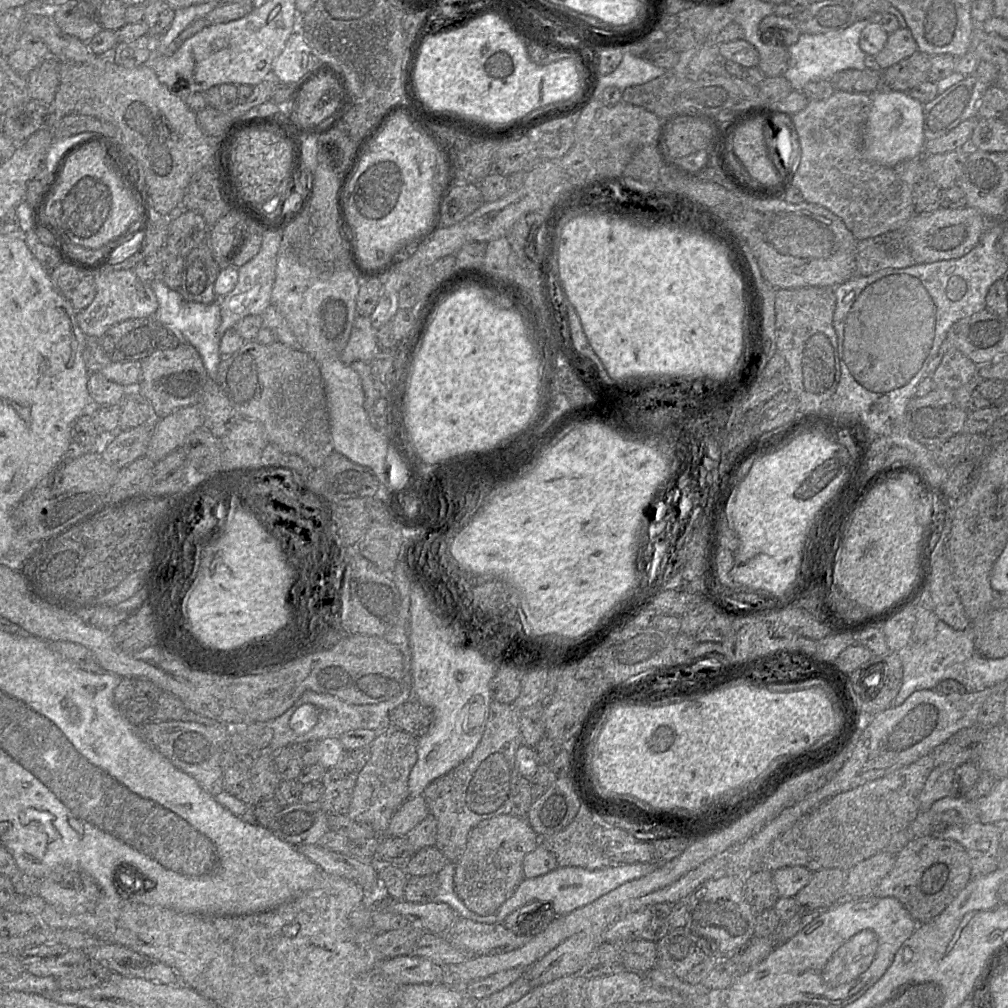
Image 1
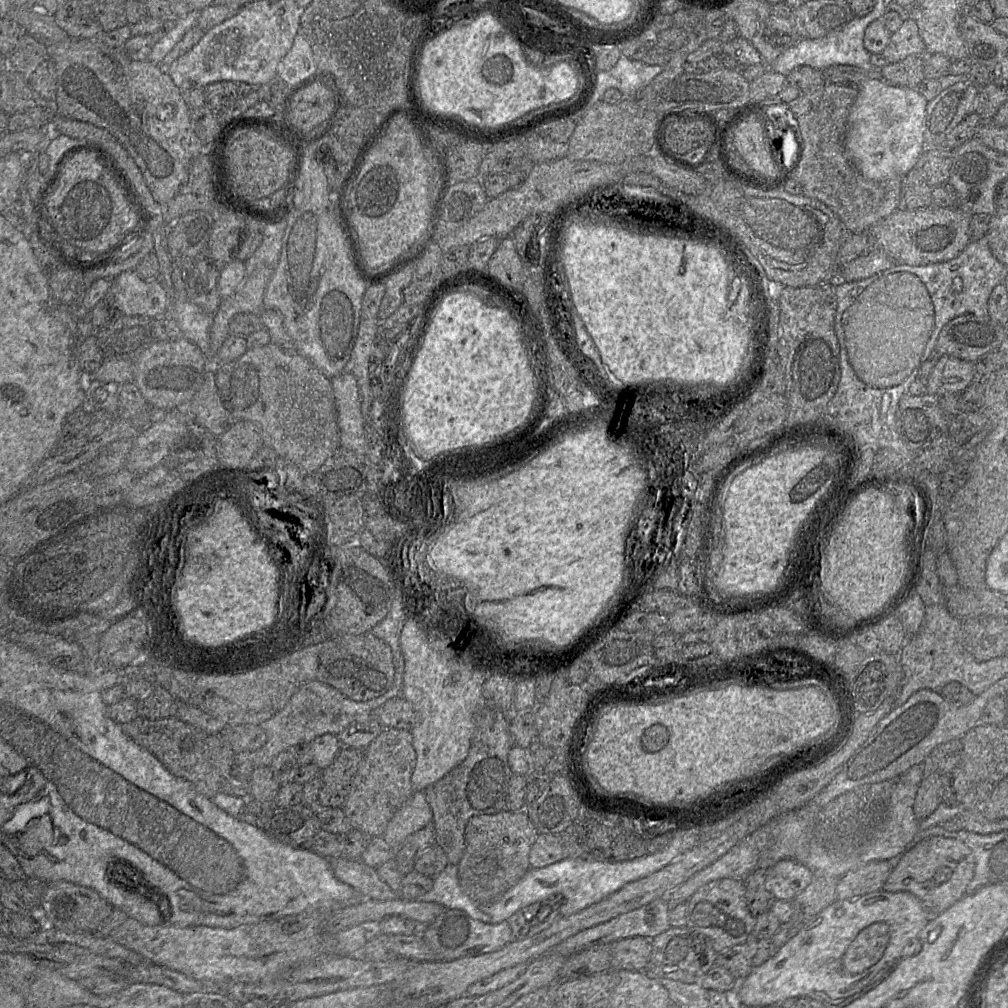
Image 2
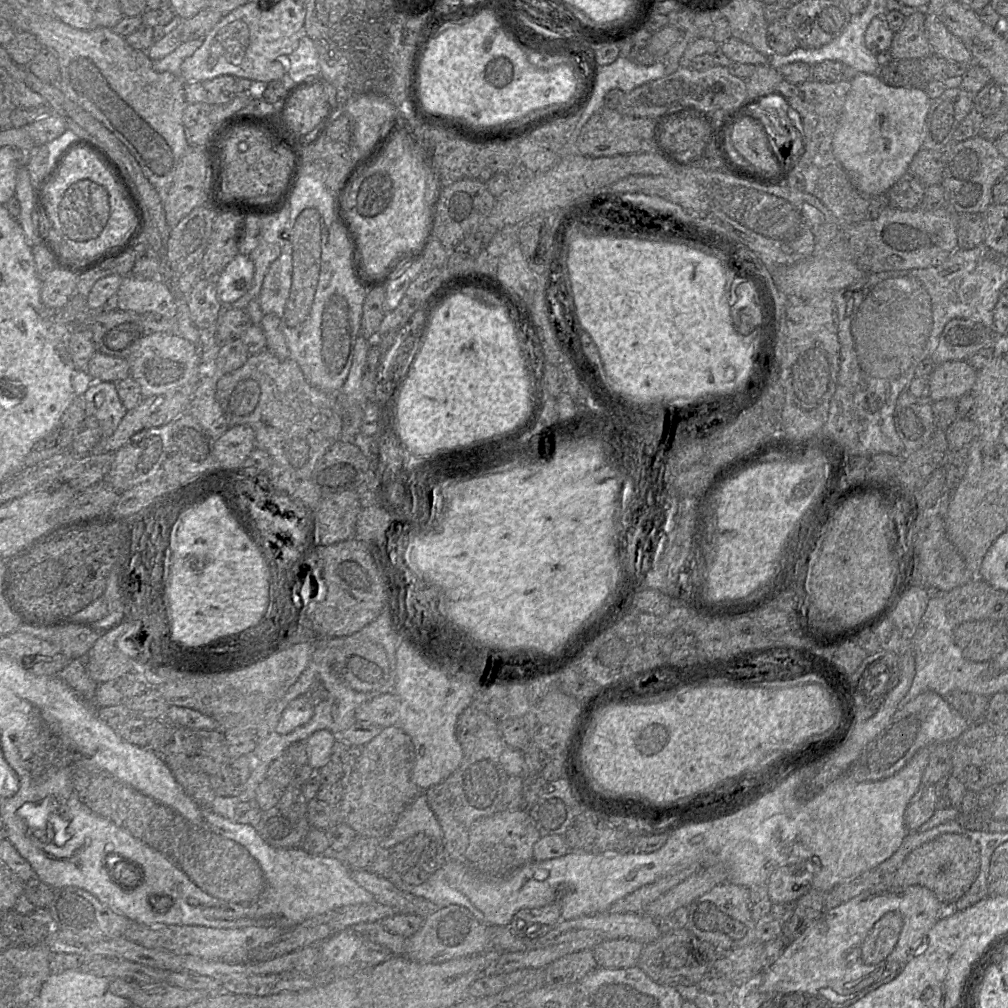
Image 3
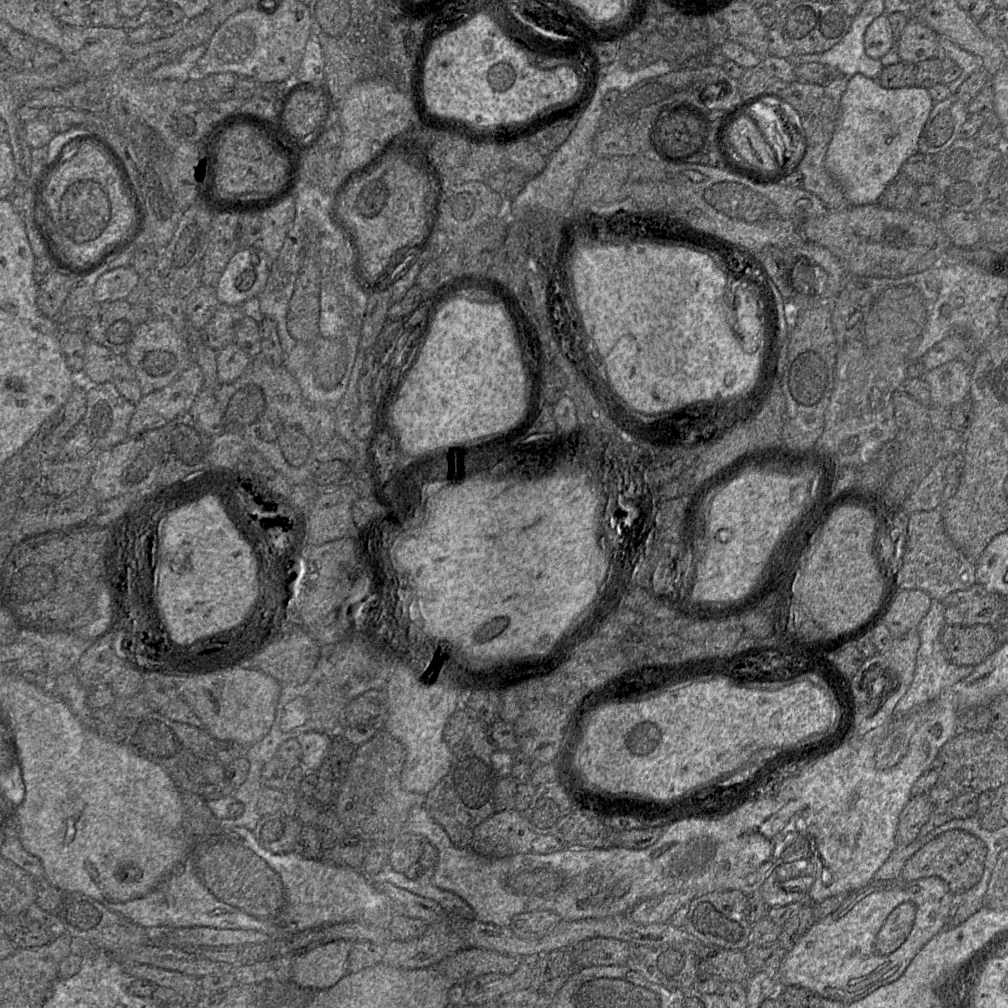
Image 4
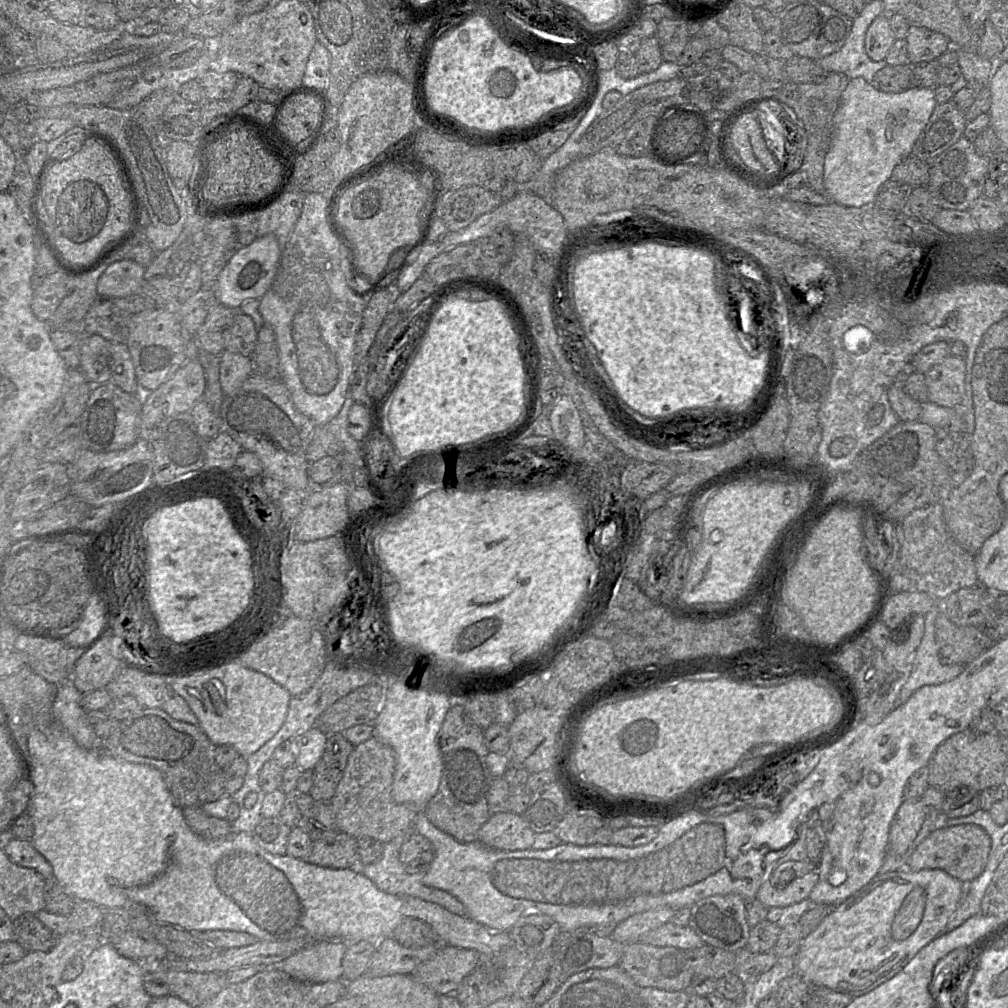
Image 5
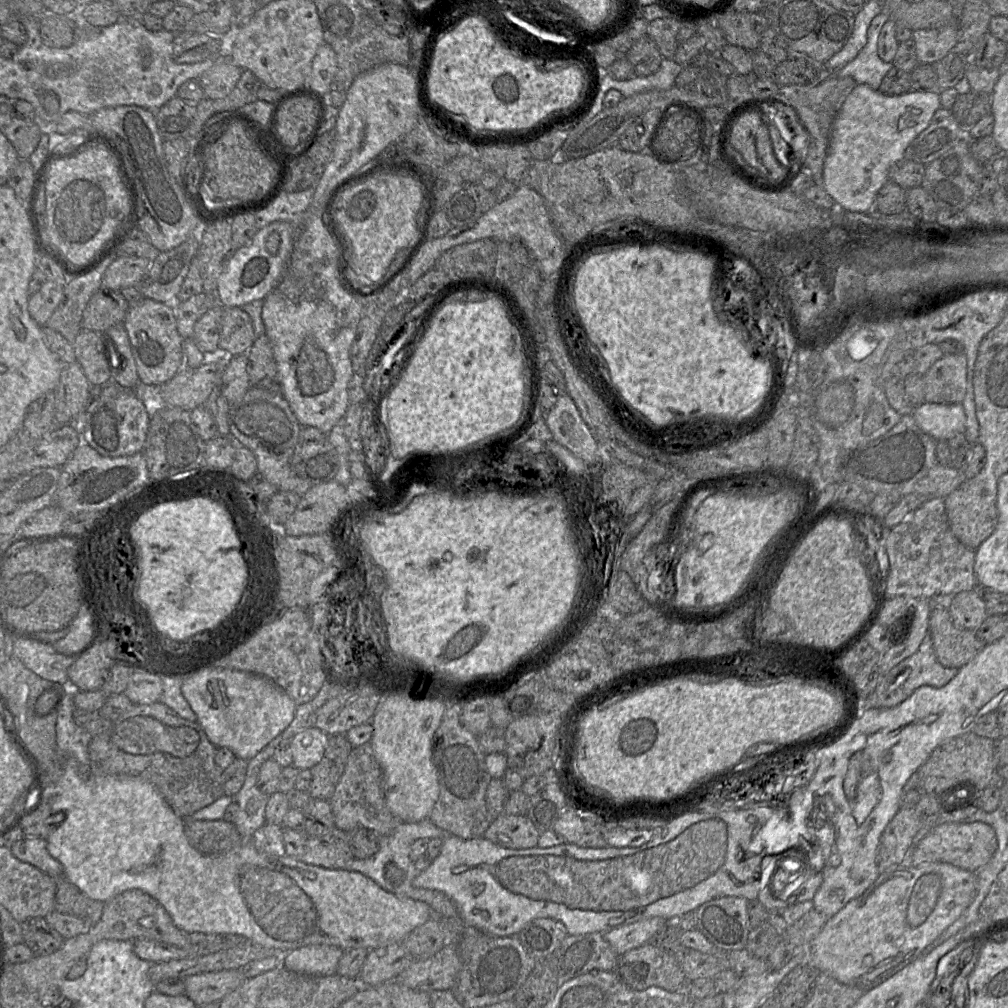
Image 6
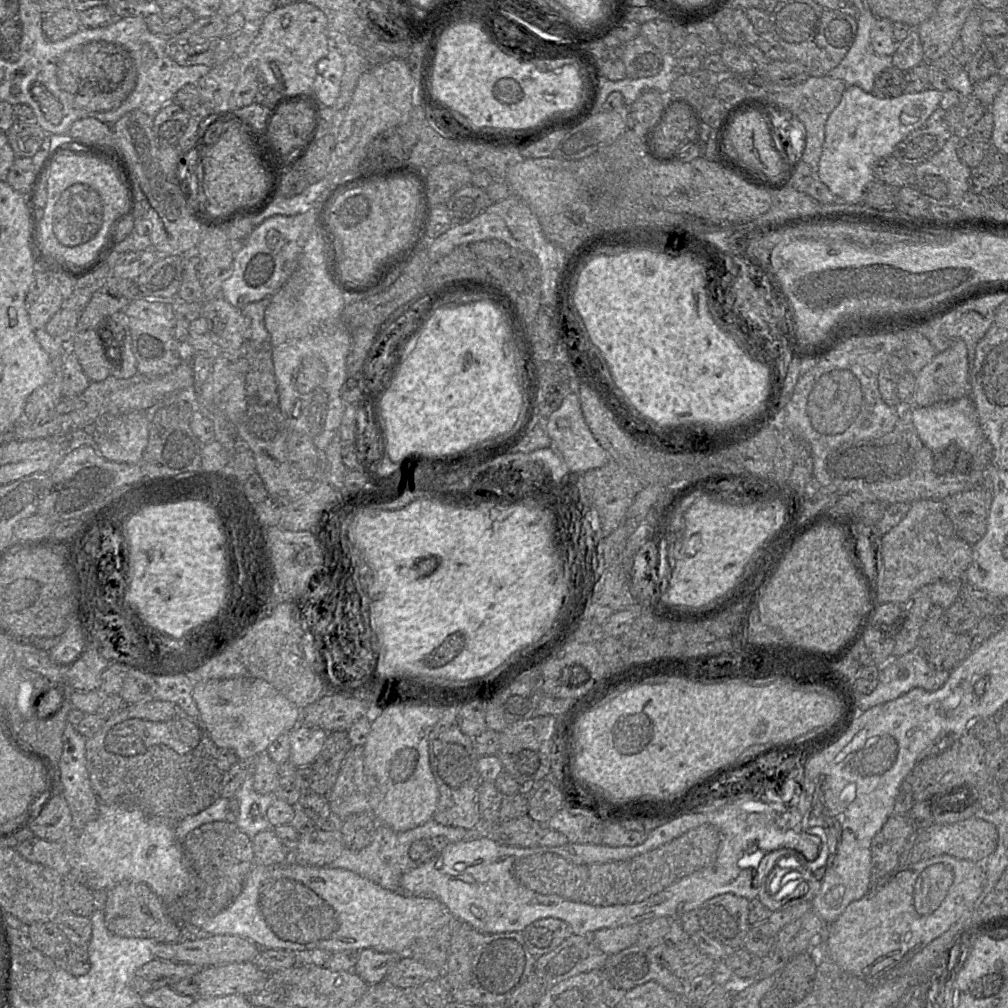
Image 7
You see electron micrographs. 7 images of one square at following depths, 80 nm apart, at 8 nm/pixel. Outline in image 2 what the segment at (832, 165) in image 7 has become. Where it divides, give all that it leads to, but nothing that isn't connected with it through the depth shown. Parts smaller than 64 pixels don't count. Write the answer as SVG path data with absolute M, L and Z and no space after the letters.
M879 75L870 77L857 86L858 96L851 106L845 136L846 153L853 166L867 179L884 181L903 178L914 169L925 151L924 118L928 101L917 89L887 84Z

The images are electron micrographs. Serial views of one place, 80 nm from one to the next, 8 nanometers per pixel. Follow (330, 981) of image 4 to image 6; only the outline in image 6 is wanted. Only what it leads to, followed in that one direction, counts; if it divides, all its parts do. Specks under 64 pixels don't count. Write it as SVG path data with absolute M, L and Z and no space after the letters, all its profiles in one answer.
M314 944L289 951L282 959L288 970L311 976L329 976L337 973L344 950L325 944Z

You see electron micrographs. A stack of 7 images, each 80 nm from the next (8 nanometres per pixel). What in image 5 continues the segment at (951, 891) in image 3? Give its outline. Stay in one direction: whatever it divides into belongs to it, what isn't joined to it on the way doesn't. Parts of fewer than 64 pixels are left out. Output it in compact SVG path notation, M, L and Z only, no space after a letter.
M974 824L940 827L933 831L907 860L912 871L940 869L962 883L976 879L984 870L991 849L991 840L986 831Z

